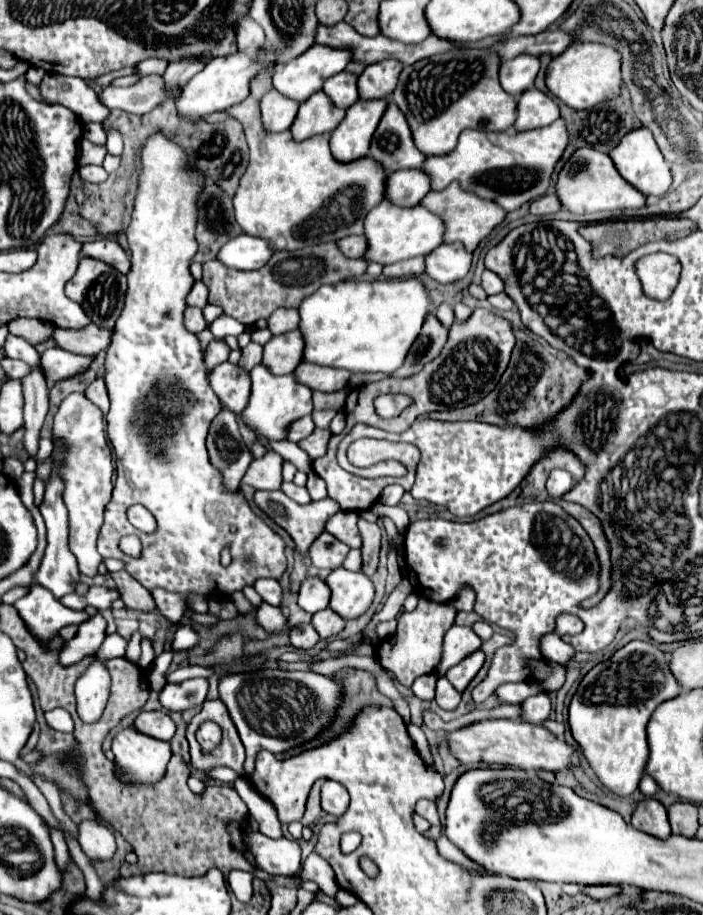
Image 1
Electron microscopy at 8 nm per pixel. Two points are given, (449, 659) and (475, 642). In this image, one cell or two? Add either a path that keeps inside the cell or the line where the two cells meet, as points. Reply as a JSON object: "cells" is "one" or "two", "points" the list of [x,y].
{"cells":"one","points":[[462,646]]}

